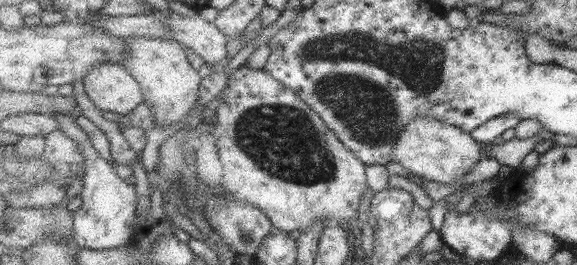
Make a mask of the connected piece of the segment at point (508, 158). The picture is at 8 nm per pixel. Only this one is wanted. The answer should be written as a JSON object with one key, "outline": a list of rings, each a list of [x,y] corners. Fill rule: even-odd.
{"outline":[[[542,129],[534,138],[528,138],[528,140],[514,137],[502,144],[484,145],[484,155],[494,157],[500,163],[517,170],[518,166],[524,162],[524,158],[528,156],[528,152],[532,152],[536,148],[536,144],[548,139],[556,142],[559,138],[554,132]]]}

